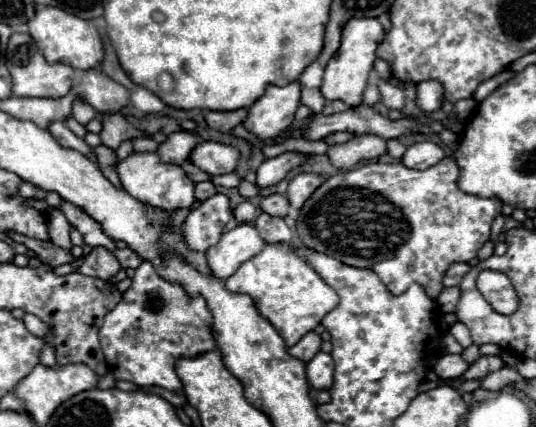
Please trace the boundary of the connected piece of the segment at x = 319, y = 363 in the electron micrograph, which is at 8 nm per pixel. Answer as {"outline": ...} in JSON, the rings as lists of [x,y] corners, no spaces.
{"outline":[[[316,353],[312,361],[306,363],[306,373],[308,373],[308,383],[314,389],[330,389],[332,379],[334,379],[334,361],[330,353]]]}

